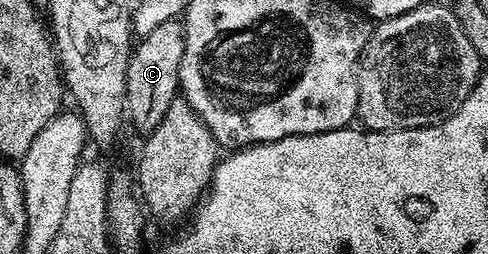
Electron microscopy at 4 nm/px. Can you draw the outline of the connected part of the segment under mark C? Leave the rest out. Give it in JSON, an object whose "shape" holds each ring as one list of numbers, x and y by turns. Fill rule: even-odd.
{"shape":[[179,18,165,20,165,24,157,24,157,28,146,31,143,38,134,43,127,69,127,104,126,113,129,122,146,136,161,124,165,112,169,112,169,104,180,93,179,73,181,72,181,56,185,56,185,36,183,23]]}

